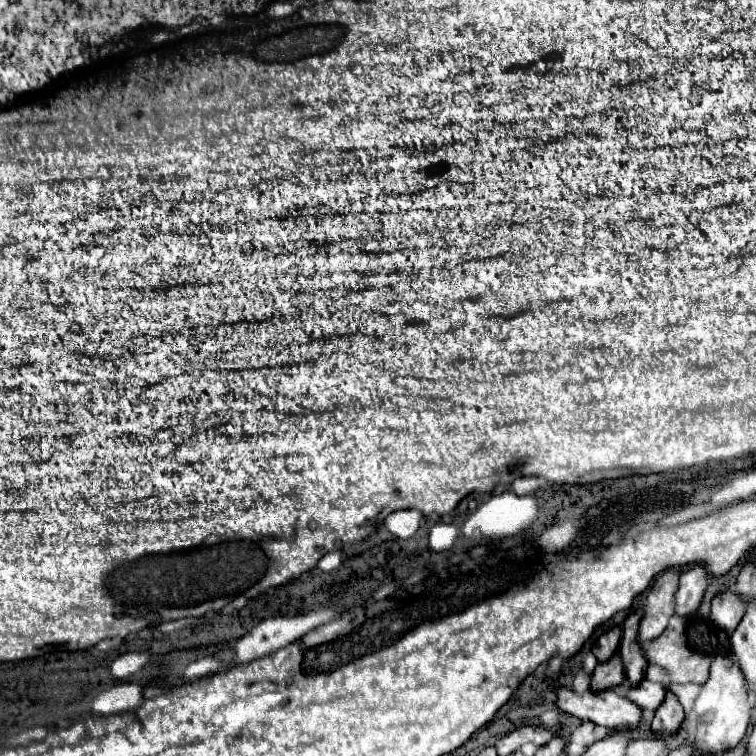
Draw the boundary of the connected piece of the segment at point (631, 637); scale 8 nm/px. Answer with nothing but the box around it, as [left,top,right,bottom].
[618,610,648,686]

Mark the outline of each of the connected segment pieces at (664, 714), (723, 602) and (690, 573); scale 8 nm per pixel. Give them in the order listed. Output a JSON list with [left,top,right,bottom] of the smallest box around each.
[[652,692,684,734],[710,592,746,632],[676,566,708,616]]

